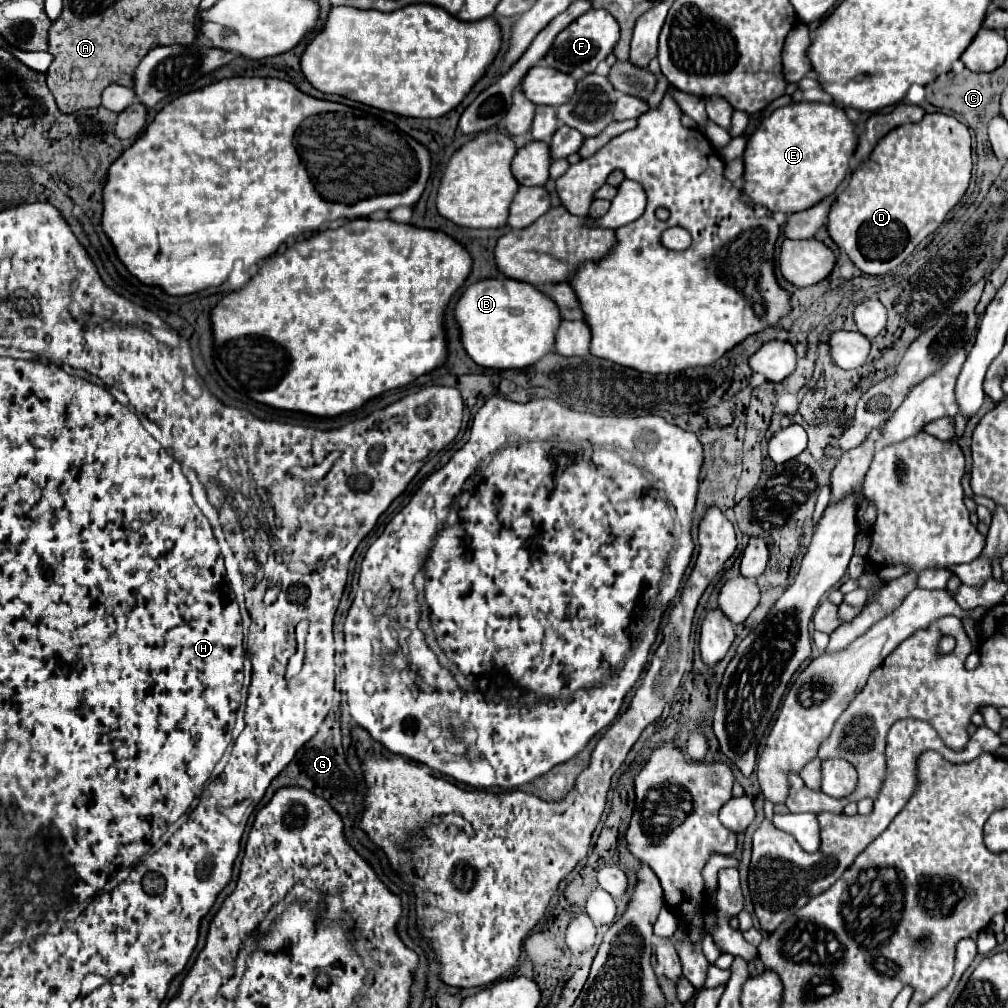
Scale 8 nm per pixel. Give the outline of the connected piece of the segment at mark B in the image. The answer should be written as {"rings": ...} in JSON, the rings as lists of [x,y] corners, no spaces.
{"rings":[[[489,278],[489,280],[469,284],[453,308],[453,318],[459,324],[461,344],[467,356],[475,364],[483,368],[493,368],[493,370],[515,370],[515,368],[533,366],[545,354],[553,352],[555,332],[557,332],[557,326],[561,324],[559,310],[551,298],[541,294],[535,286],[527,282],[515,282],[511,278]]]}

